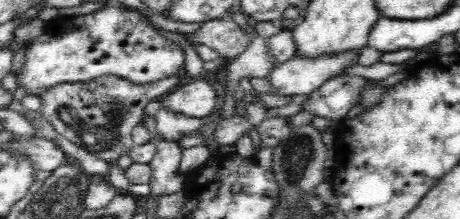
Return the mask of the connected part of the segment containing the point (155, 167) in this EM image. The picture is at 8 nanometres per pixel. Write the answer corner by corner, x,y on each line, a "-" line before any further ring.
155,141
155,154
149,160
151,167
150,192
155,196
169,196
183,189
177,172
181,160
181,148
176,141

